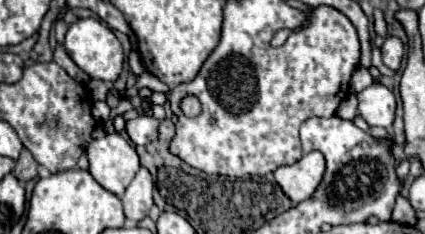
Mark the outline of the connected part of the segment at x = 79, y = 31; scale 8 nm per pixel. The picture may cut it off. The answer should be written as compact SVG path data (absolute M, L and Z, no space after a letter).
M80 18L74 24L70 24L62 46L66 48L68 56L94 80L114 82L118 78L118 74L122 72L122 62L124 62L122 46L120 46L118 38L114 36L114 32L96 18Z

